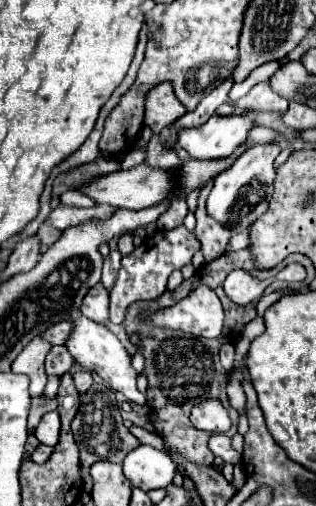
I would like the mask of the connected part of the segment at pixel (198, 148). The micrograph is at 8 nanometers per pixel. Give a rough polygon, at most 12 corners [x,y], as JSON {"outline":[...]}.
{"outline":[[213,115],[181,129],[177,145],[195,159],[231,155],[253,121]]}

